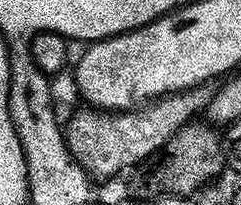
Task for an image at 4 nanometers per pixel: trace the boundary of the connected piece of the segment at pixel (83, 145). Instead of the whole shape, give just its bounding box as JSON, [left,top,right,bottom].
[64,83,214,178]

